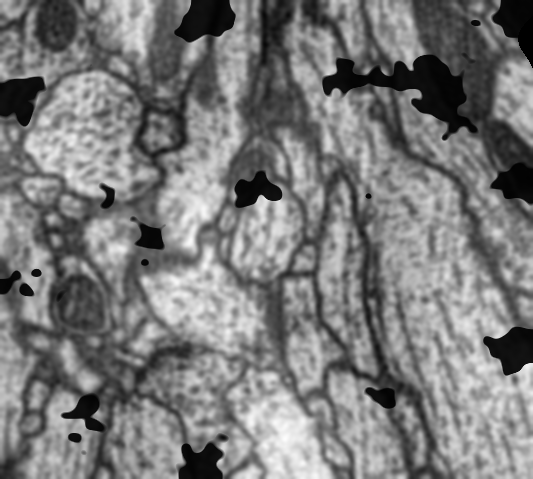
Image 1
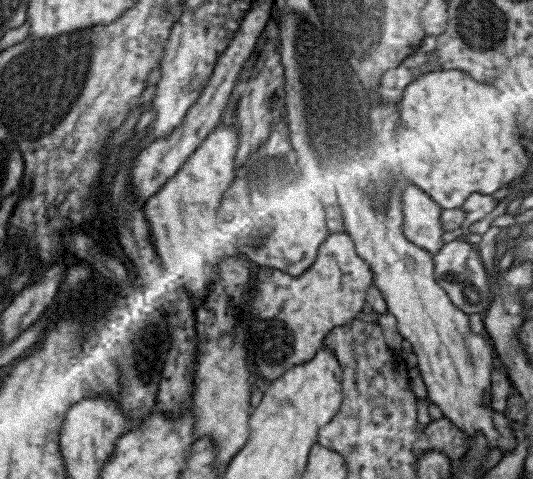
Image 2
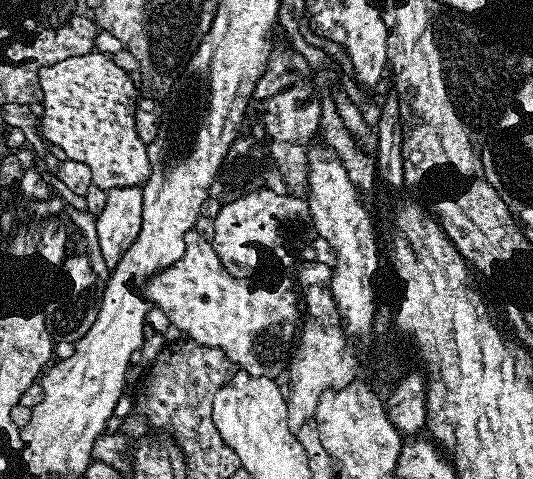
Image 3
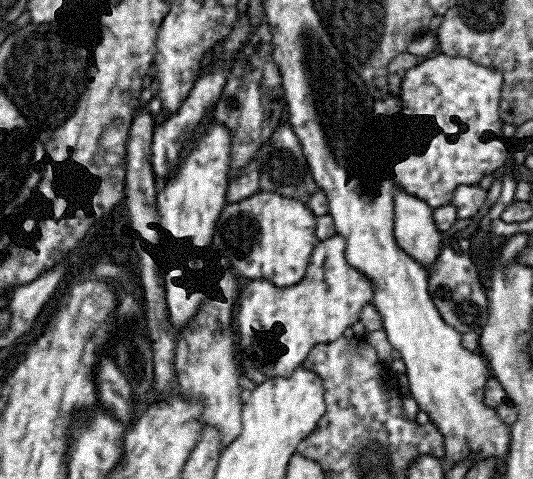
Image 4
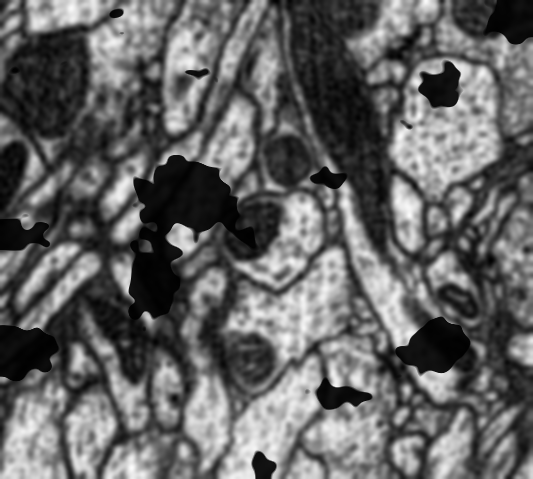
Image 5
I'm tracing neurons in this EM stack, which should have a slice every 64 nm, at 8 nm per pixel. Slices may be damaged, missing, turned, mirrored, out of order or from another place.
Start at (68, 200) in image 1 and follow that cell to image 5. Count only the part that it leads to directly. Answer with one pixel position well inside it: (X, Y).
(437, 220)

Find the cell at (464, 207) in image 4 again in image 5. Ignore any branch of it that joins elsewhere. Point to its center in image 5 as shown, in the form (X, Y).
(459, 201)

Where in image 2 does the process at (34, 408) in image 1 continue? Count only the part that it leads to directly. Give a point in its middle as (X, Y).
(501, 391)

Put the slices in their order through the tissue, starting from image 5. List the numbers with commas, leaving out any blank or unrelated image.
5, 2, 4, 3, 1

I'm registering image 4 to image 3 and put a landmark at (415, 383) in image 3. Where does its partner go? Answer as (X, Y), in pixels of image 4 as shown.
(116, 382)

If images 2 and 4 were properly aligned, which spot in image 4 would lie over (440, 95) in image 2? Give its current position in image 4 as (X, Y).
(440, 77)

